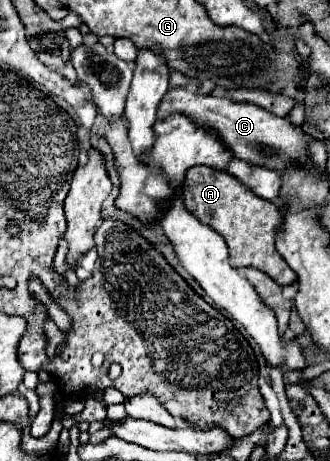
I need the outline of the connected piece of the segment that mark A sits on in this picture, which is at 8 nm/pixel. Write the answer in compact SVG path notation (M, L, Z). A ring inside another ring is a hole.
M205 165L189 169L183 183L183 203L185 209L195 215L203 225L213 227L225 237L229 245L231 265L235 269L245 269L251 265L271 275L279 285L291 285L297 279L293 275L293 269L281 259L275 249L275 227L279 227L283 221L279 207L257 197L231 173L209 169Z

